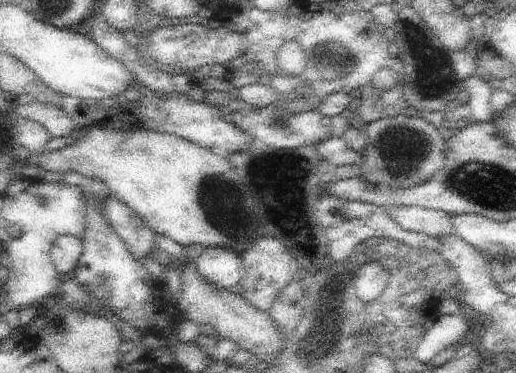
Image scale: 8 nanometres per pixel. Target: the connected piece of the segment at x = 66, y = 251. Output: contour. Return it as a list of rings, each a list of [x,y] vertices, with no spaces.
[[[63,235],[55,240],[50,255],[60,277],[73,274],[83,251],[83,239],[78,236]]]

